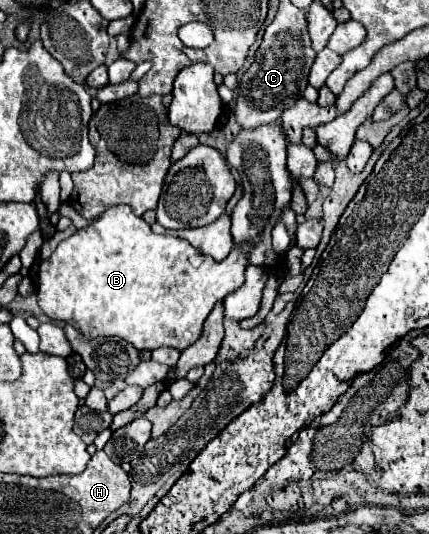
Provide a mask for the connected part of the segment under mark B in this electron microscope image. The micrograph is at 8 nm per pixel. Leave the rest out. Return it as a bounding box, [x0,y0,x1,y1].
[37,206,249,352]

